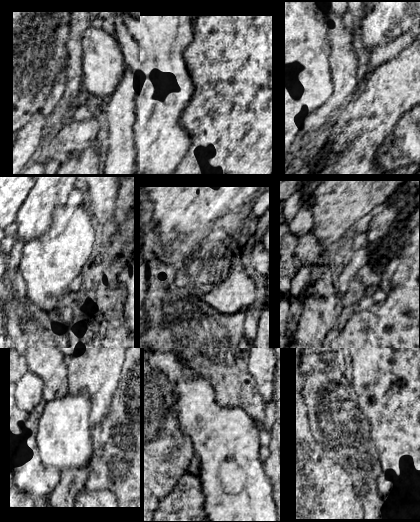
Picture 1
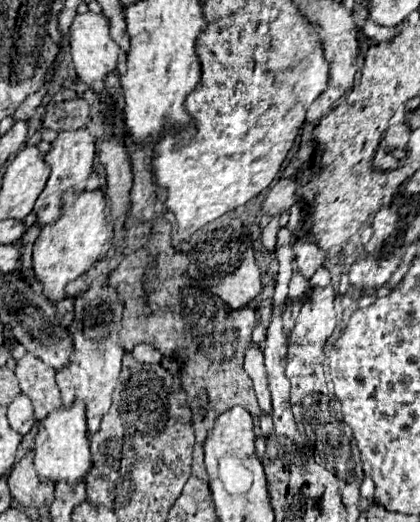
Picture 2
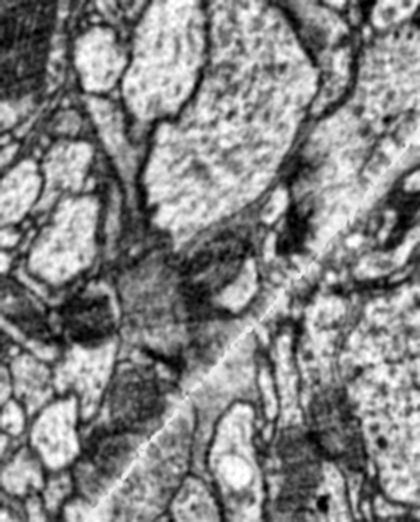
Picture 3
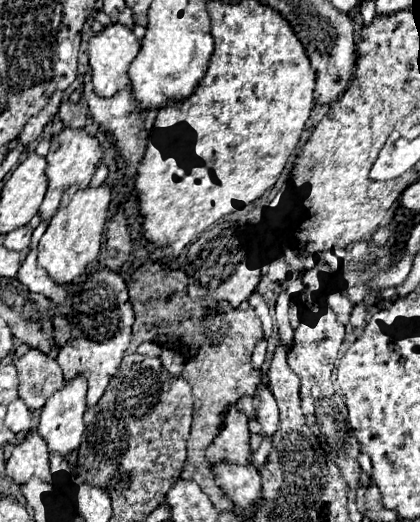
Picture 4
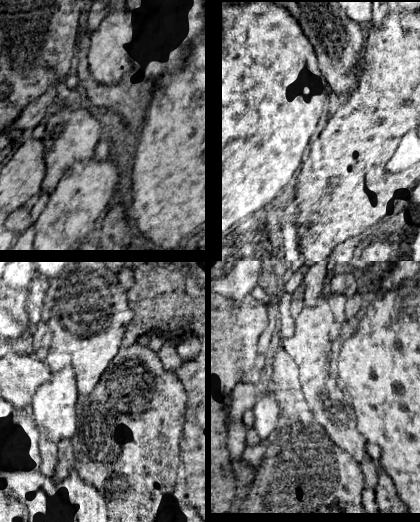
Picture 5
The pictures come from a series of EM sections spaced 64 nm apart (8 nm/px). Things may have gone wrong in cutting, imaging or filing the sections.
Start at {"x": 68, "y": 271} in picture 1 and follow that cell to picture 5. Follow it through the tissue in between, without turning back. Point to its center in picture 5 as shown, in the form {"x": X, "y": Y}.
{"x": 81, "y": 196}

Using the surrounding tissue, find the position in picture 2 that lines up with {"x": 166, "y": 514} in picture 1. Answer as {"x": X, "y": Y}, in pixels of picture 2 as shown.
{"x": 170, "y": 518}

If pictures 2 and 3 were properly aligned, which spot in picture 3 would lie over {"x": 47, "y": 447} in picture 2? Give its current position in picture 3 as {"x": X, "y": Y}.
{"x": 38, "y": 447}

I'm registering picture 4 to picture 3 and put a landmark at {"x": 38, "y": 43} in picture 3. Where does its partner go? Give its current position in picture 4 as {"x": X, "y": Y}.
{"x": 46, "y": 39}

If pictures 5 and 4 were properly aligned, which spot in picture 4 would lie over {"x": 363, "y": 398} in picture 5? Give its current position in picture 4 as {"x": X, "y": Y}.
{"x": 360, "y": 408}

